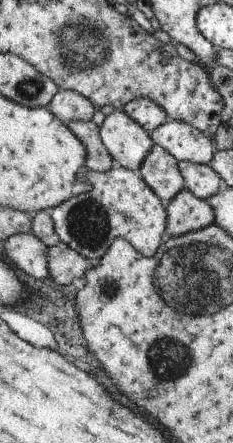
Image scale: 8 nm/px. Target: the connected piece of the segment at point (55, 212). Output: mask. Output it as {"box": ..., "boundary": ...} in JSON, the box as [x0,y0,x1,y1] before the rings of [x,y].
{"box":[51,165,168,260],"boundary":[[[115,165],[107,172],[85,172],[85,176],[91,182],[89,192],[69,197],[51,210],[54,229],[60,240],[89,260],[100,259],[117,237],[127,239],[143,256],[153,256],[166,238],[168,214],[166,204],[149,188],[141,174]]]}

